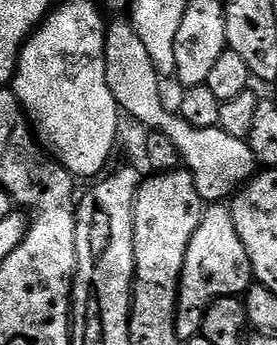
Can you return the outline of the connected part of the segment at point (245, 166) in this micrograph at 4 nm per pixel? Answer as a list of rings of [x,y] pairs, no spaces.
[[[131,22],[116,23],[107,28],[106,38],[104,40],[104,52],[106,53],[106,81],[110,93],[114,93],[117,108],[125,116],[133,115],[140,123],[145,123],[148,129],[155,129],[164,132],[166,137],[174,143],[180,154],[183,166],[194,177],[194,185],[198,189],[201,200],[208,205],[216,205],[221,201],[227,200],[236,194],[238,188],[245,181],[252,178],[254,174],[254,160],[252,151],[247,142],[238,137],[230,137],[222,128],[218,127],[192,127],[187,119],[179,114],[170,112],[164,108],[164,99],[160,96],[161,76],[157,75],[154,65],[150,61],[150,56],[146,54],[146,48],[142,41],[138,41],[138,33],[134,33]]]

